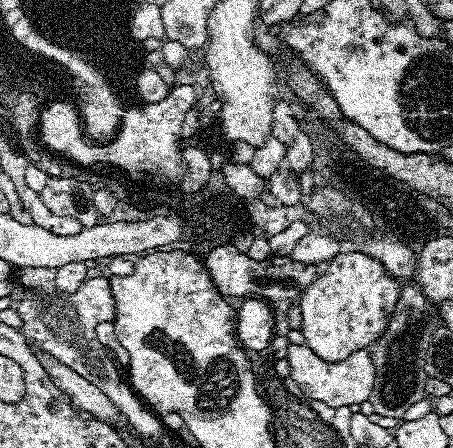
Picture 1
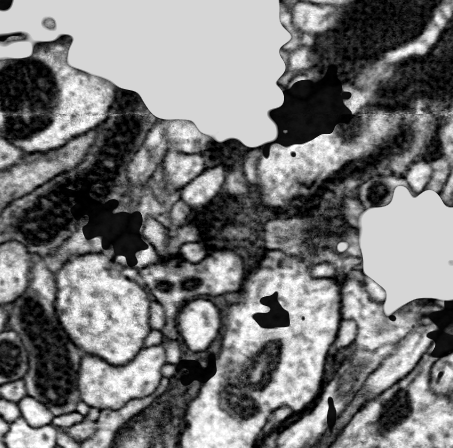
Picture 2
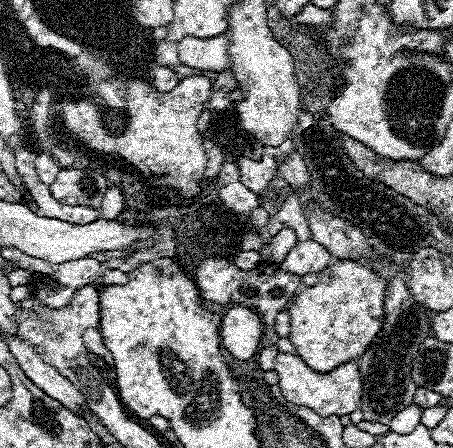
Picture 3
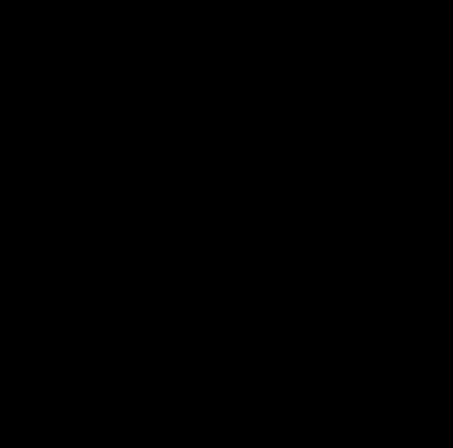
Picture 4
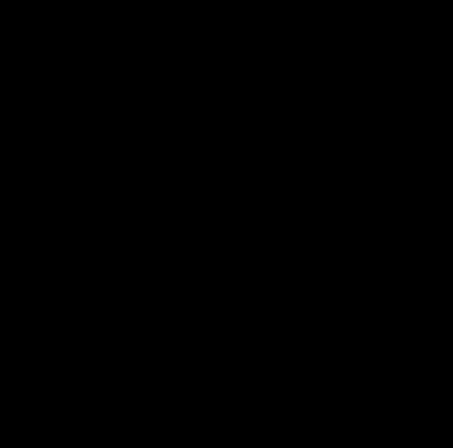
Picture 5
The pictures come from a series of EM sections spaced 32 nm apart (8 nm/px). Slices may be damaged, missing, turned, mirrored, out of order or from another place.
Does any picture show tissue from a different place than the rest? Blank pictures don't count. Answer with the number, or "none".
none

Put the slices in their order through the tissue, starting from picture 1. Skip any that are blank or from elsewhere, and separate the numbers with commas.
1, 3, 2

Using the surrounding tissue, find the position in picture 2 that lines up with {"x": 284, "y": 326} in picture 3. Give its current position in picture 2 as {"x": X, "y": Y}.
{"x": 156, "y": 318}

